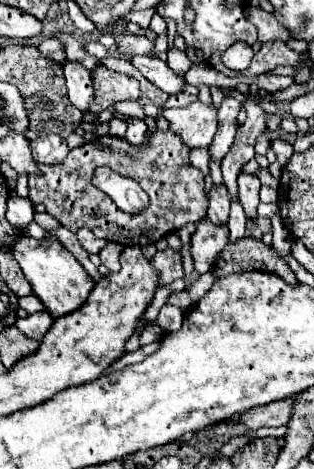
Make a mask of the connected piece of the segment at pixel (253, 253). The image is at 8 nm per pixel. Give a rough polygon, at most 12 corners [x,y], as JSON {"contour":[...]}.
{"contour":[[256,238],[226,244],[212,264],[220,280],[268,268],[296,284],[288,264]]}

